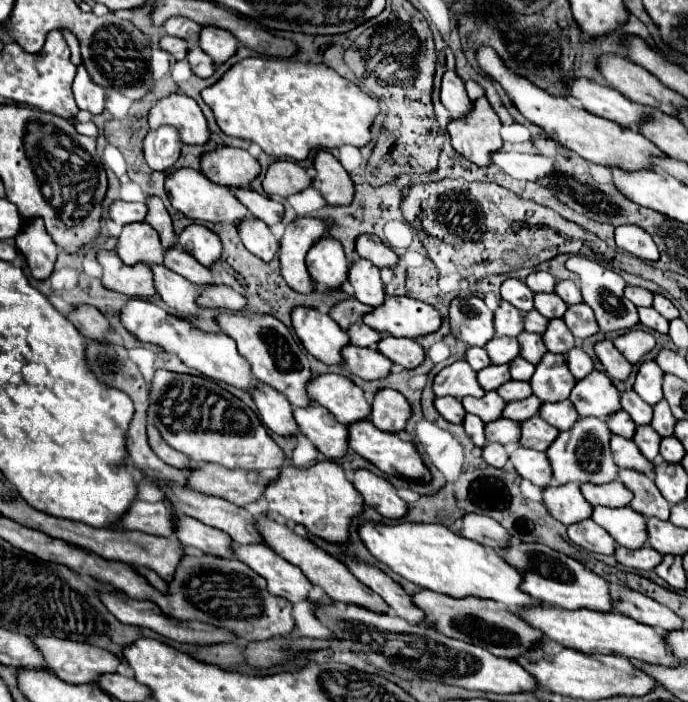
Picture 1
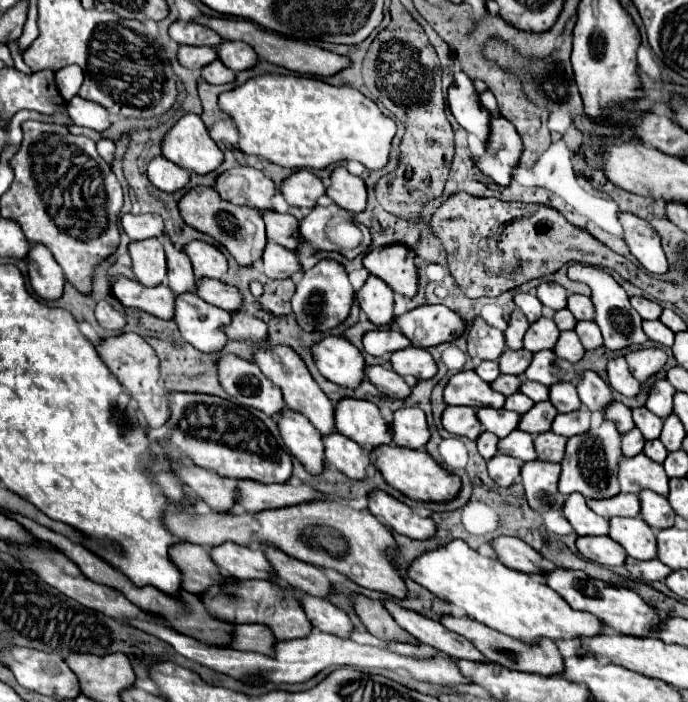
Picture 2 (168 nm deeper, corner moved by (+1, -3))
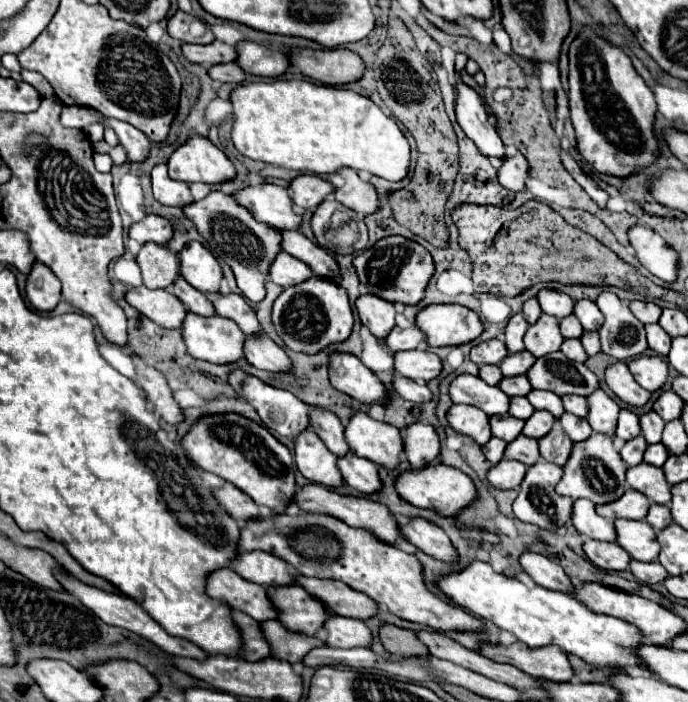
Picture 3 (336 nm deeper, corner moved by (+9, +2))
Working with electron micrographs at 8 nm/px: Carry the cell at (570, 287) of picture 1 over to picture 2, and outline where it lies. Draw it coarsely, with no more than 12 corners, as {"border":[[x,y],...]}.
{"border":[[569,294],[567,308],[577,320],[593,320],[591,300]]}

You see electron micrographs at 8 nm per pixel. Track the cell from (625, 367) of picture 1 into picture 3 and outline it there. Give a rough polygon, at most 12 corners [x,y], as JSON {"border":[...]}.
{"border":[[627,363],[605,371],[609,389],[629,407],[643,407],[651,393],[631,375]]}

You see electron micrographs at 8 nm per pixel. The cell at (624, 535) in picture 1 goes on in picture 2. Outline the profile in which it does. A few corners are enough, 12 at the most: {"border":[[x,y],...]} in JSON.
{"border":[[639,516],[611,518],[609,536],[631,558],[657,556],[655,532]]}

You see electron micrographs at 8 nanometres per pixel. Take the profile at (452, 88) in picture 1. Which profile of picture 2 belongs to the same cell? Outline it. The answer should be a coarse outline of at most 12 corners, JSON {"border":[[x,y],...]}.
{"border":[[455,72],[447,100],[455,120],[487,140],[489,112],[467,74]]}

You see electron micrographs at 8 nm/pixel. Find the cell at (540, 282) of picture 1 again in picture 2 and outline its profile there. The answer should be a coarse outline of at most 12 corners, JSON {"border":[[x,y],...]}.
{"border":[[541,282],[535,294],[551,310],[567,306],[567,292]]}

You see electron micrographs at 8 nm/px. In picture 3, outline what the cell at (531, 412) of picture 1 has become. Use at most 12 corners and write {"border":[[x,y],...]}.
{"border":[[535,411],[525,421],[523,435],[541,439],[551,431],[555,417]]}

